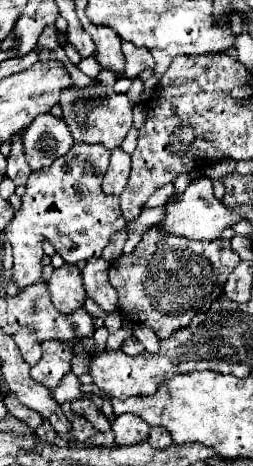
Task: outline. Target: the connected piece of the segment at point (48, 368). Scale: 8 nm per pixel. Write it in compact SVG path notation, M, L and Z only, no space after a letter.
M81 339L73 340L73 344L63 344L59 340L43 342L43 358L31 368L31 378L49 390L55 390L61 378L71 372L73 346L80 341Z

